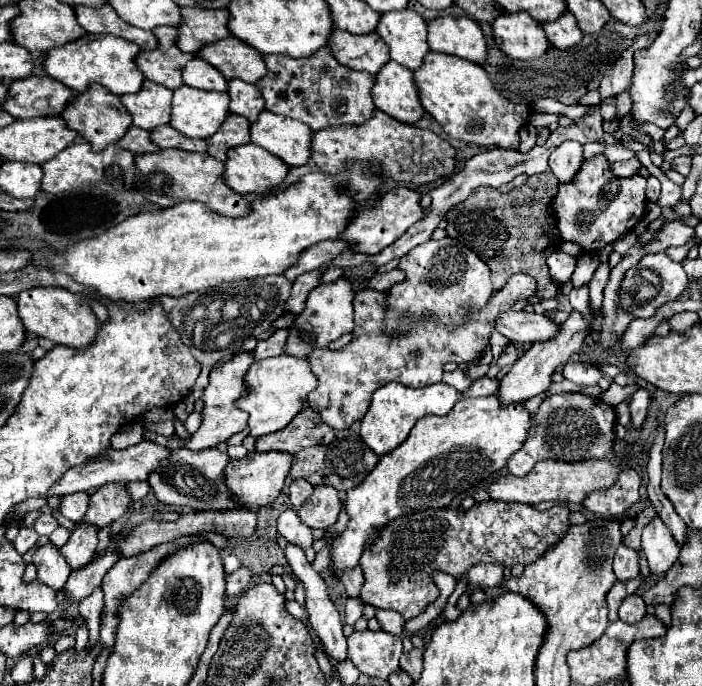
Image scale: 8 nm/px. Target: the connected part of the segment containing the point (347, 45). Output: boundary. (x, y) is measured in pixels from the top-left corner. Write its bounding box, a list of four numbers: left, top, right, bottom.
[327,29,389,75]

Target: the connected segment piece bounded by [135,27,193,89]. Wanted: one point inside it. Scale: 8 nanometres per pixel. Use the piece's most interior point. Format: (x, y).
(163, 65)

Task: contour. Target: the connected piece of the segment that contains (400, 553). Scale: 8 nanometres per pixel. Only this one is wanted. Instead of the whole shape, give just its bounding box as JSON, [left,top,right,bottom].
[361,501,569,619]

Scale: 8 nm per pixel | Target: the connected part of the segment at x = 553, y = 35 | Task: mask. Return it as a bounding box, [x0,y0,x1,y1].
[541,11,583,49]

